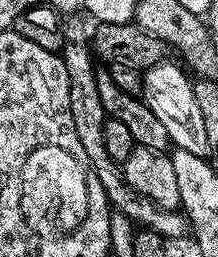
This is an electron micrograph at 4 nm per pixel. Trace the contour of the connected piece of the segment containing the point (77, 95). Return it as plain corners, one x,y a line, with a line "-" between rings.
80,18
65,19
63,23
65,32
65,44
60,51
62,63
69,78
69,111
72,112
72,130
76,132
77,145
81,147
85,161
89,164
91,173
100,179
104,187
105,195
108,196
111,207
120,214
128,216
131,222
143,229
157,232
167,240
180,237
187,233
188,222
185,215
178,210
166,210
160,208
152,200
148,200
143,194
138,194
125,182
121,165
112,160
104,145
104,128
107,124
106,113
100,101
99,88
96,85
97,69
92,42
90,39
90,26

